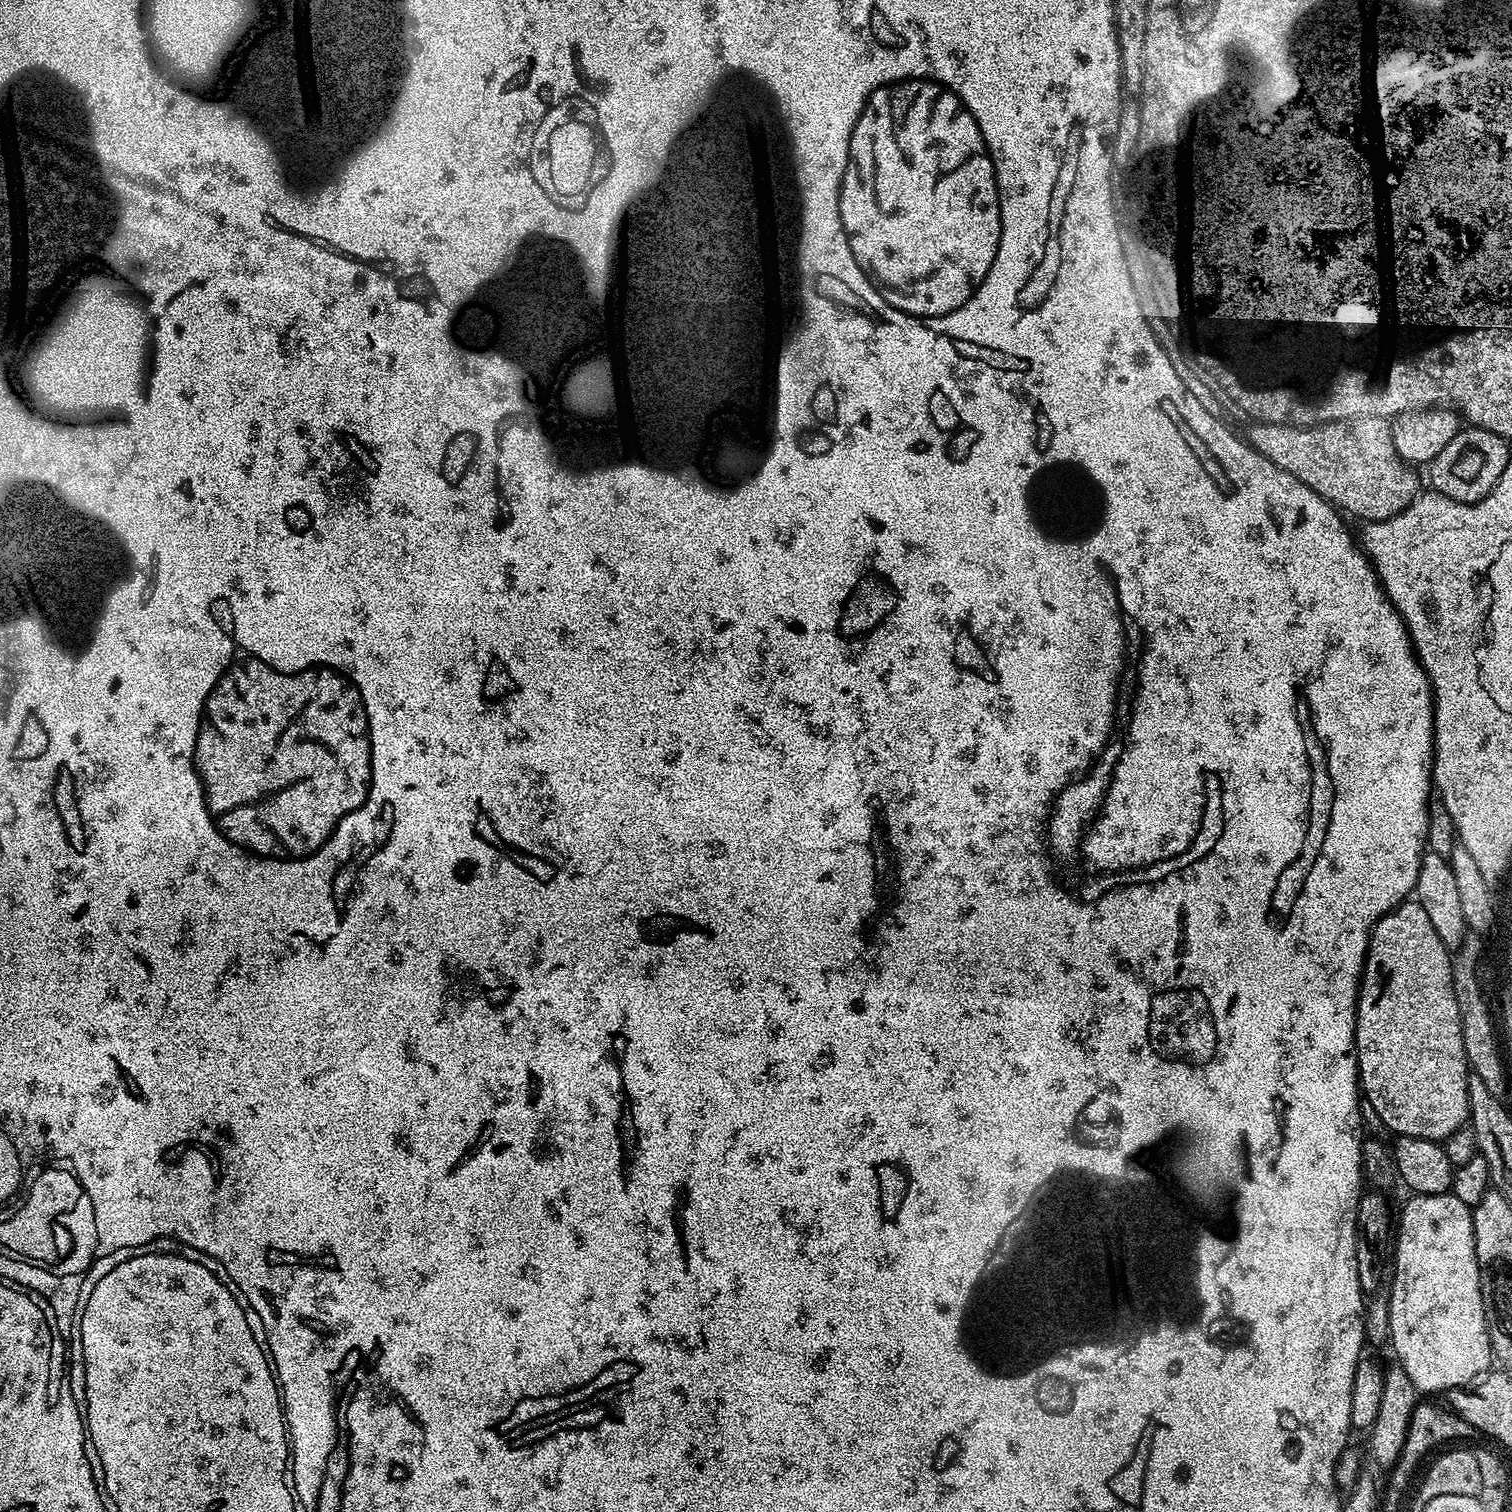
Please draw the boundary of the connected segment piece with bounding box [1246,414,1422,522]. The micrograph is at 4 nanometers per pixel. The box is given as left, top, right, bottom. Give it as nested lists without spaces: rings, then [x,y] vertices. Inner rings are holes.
[[[1371,414],[1347,420],[1333,420],[1330,424],[1317,424],[1315,428],[1295,428],[1293,424],[1261,424],[1249,423],[1246,439],[1257,452],[1261,452],[1270,462],[1274,462],[1282,470],[1294,474],[1310,490],[1317,492],[1321,498],[1331,502],[1341,513],[1349,512],[1357,516],[1360,522],[1370,520],[1388,520],[1394,514],[1406,510],[1410,502],[1415,500],[1422,485],[1416,477],[1417,469],[1401,460],[1394,450],[1392,441],[1392,425],[1387,419]]]

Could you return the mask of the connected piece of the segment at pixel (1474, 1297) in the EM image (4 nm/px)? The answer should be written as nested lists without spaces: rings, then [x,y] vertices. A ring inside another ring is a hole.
[[[1451,1191],[1442,1194],[1430,1194],[1429,1196],[1413,1195],[1412,1200],[1404,1204],[1404,1209],[1398,1212],[1398,1231],[1394,1236],[1394,1260],[1396,1256],[1396,1273],[1392,1276],[1392,1293],[1386,1296],[1388,1301],[1388,1326],[1387,1335],[1392,1335],[1392,1348],[1396,1351],[1399,1367],[1410,1374],[1410,1382],[1414,1382],[1417,1393],[1440,1392],[1447,1393],[1449,1388],[1460,1388],[1464,1384],[1469,1384],[1471,1380],[1484,1375],[1489,1371],[1493,1363],[1494,1353],[1492,1350],[1492,1340],[1488,1337],[1488,1323],[1484,1313],[1484,1303],[1482,1302],[1482,1290],[1480,1289],[1480,1267],[1478,1258],[1474,1250],[1474,1222],[1472,1221],[1472,1208],[1466,1202],[1452,1194]]]

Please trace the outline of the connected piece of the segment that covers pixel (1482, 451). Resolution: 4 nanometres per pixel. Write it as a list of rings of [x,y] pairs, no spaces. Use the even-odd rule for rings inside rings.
[[[1465,427],[1456,433],[1456,437],[1446,442],[1442,454],[1427,465],[1428,480],[1431,491],[1440,492],[1459,504],[1477,504],[1502,478],[1502,470],[1506,470],[1506,462],[1510,458],[1509,441],[1485,428]]]

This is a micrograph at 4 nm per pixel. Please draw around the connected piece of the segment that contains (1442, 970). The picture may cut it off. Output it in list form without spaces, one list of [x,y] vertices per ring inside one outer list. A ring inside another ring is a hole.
[[[1409,898],[1403,904],[1393,908],[1372,927],[1372,936],[1368,940],[1368,956],[1364,959],[1364,972],[1360,976],[1360,991],[1356,993],[1356,1071],[1363,1099],[1376,1111],[1376,1116],[1397,1137],[1409,1136],[1415,1140],[1434,1140],[1442,1142],[1450,1134],[1469,1123],[1468,1115],[1468,1067],[1466,1049],[1463,1045],[1462,1017],[1458,1012],[1457,999],[1454,998],[1454,982],[1451,980],[1452,959],[1450,949],[1438,938],[1434,925],[1426,910],[1422,910],[1420,901]]]

